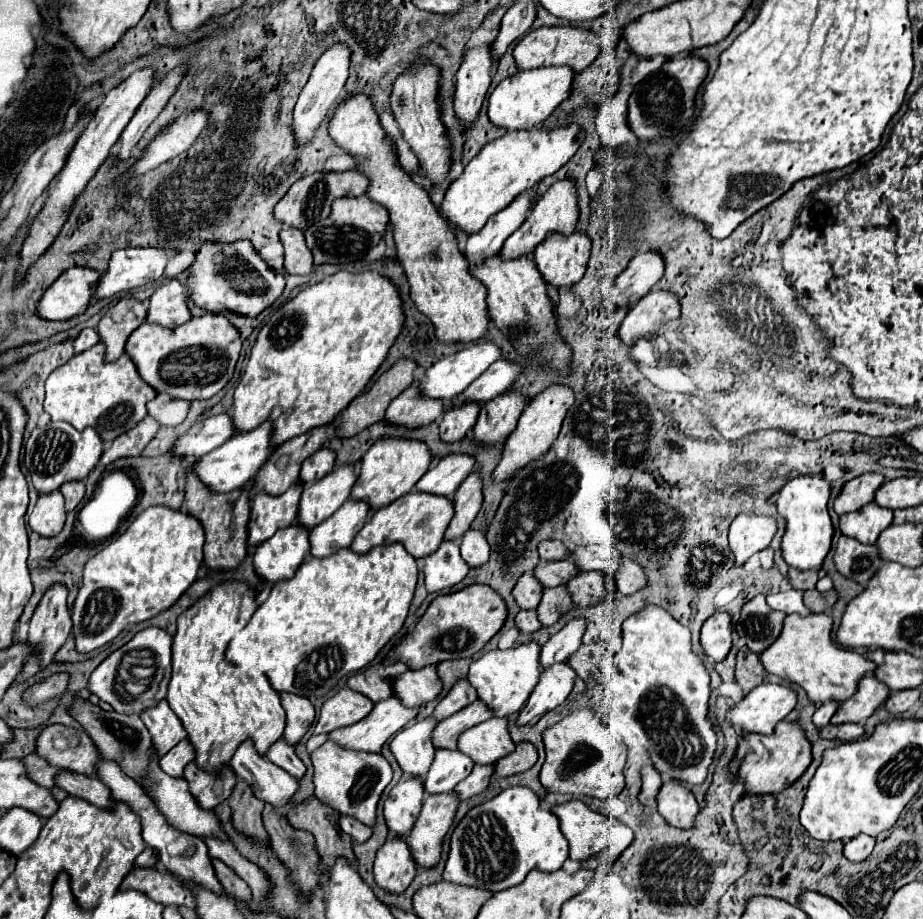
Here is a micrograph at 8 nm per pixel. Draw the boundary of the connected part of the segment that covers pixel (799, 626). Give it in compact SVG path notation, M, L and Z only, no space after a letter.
M796 613L788 615L780 637L760 655L760 659L768 673L800 685L816 705L822 705L828 699L846 701L856 693L858 679L876 669L868 657L832 643L832 617L826 613L812 613L808 617L800 617Z

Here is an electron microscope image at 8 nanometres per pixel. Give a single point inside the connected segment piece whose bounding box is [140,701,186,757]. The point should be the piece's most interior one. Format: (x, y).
(166, 730)

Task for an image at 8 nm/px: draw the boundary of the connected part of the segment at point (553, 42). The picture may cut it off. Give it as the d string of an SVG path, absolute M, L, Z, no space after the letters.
M538 27L532 29L522 37L522 41L514 49L514 59L520 69L536 69L536 67L548 67L548 65L568 65L574 69L574 73L580 73L588 65L594 63L598 57L600 39L596 33L582 29L582 27Z

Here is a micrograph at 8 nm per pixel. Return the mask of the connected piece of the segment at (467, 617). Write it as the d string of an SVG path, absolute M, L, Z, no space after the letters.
M470 585L462 591L440 595L430 603L420 617L414 633L406 635L402 643L394 647L398 661L404 661L410 669L422 669L426 665L438 665L446 659L474 657L484 645L502 629L508 617L504 599L488 585Z

